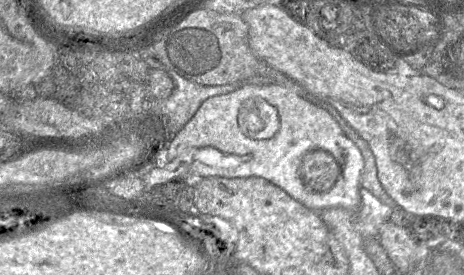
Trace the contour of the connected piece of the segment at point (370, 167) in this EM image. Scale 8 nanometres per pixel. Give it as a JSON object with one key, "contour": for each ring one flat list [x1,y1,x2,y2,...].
{"contour":[[337,111,330,112,330,114,335,118,335,121,338,123,345,136,355,144,362,154,364,167,361,173,361,187,372,193,382,203,388,205,392,209,395,208,397,206,396,203,386,193,378,179,376,161,367,142,347,125]]}

